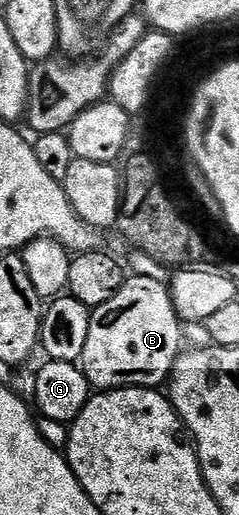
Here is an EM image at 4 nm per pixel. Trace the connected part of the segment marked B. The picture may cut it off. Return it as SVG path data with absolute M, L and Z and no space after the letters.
M131 275L123 282L121 289L117 289L117 293L105 301L105 305L92 310L89 338L85 341L81 360L83 376L92 388L99 391L115 391L119 387L162 388L168 382L175 358L181 354L179 342L182 344L184 339L185 331L171 300L168 284L153 277Z

